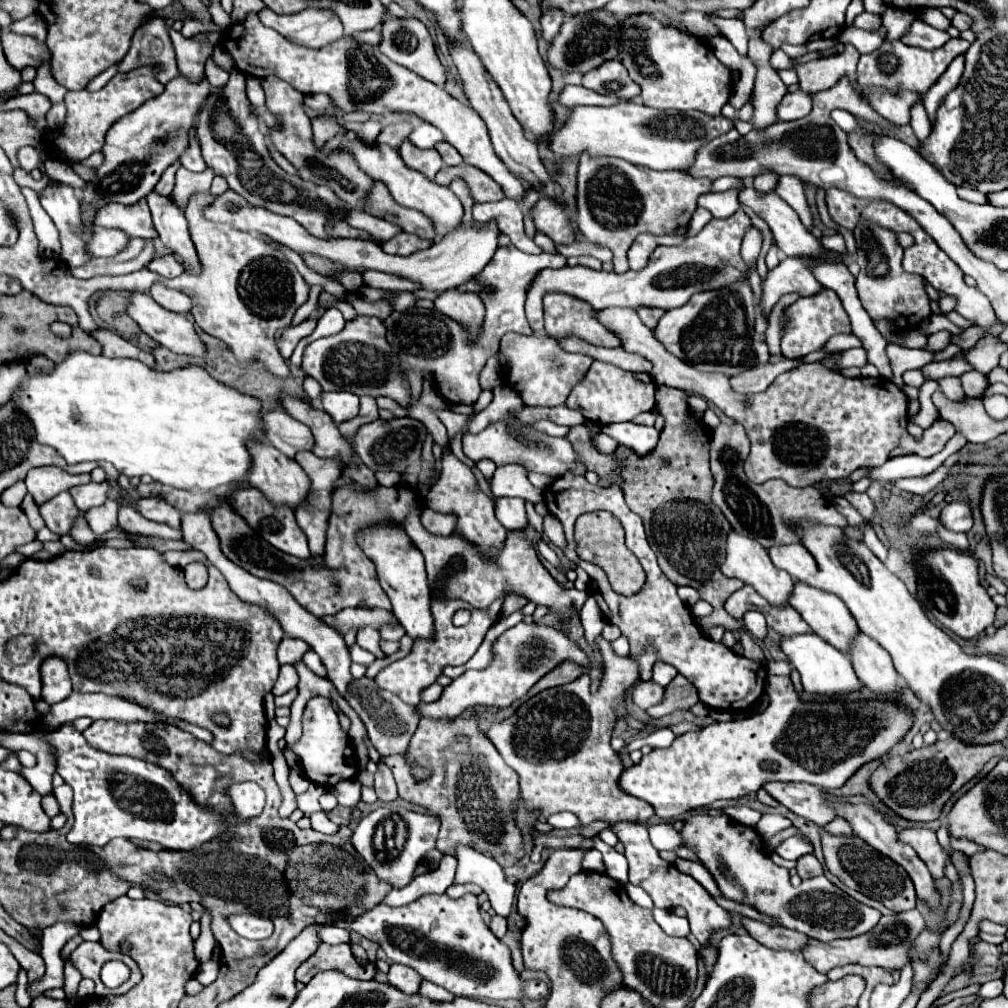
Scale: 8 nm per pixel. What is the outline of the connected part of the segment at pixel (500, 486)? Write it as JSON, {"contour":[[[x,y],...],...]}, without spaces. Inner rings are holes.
{"contour":[[[504,464],[498,466],[494,476],[488,480],[488,486],[494,494],[494,498],[502,496],[518,496],[530,502],[540,502],[542,500],[542,490],[534,488],[530,480],[526,478],[526,470],[516,464]]]}

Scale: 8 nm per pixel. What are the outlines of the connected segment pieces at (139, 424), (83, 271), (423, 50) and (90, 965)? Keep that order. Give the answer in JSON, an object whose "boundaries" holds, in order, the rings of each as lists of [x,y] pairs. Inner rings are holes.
{"boundaries":[[[[74,352],[70,354],[62,364],[56,364],[56,368],[50,374],[44,376],[30,376],[24,380],[24,384],[12,394],[18,402],[18,408],[32,420],[36,428],[38,442],[48,444],[56,448],[68,464],[78,464],[78,462],[88,462],[88,460],[106,460],[116,466],[118,472],[130,476],[152,476],[156,482],[178,488],[178,490],[190,490],[190,492],[208,492],[216,488],[232,488],[236,484],[244,482],[244,476],[250,472],[250,452],[248,452],[248,442],[254,440],[266,440],[266,428],[264,428],[264,418],[262,418],[262,400],[242,394],[232,386],[226,386],[218,380],[214,380],[204,368],[190,364],[184,368],[176,368],[170,372],[156,372],[148,368],[146,364],[132,360],[132,358],[106,358],[106,356],[92,356],[88,352]]],[[[132,238],[130,246],[122,250],[122,254],[116,254],[112,258],[94,258],[94,262],[88,262],[86,266],[72,268],[72,274],[78,278],[92,278],[98,274],[128,274],[134,270],[144,268],[156,254],[156,240],[144,240],[144,238]]],[[[386,18],[382,22],[382,42],[378,44],[378,50],[384,56],[388,56],[390,60],[414,70],[416,74],[420,74],[422,78],[426,78],[430,82],[436,82],[438,86],[442,86],[446,82],[446,74],[436,56],[432,36],[418,18]]],[[[88,942],[88,944],[80,944],[72,954],[70,954],[70,962],[76,966],[76,970],[84,976],[84,978],[92,978],[96,982],[96,996],[108,996],[108,994],[116,994],[116,990],[110,990],[102,984],[100,980],[100,968],[108,962],[108,960],[124,960],[124,954],[112,954],[108,950],[104,950],[98,942]]]]}

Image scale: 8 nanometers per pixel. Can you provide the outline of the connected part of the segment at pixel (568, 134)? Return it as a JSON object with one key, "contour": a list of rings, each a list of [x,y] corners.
{"contour":[[[624,102],[618,106],[610,106],[610,108],[578,106],[578,108],[572,108],[568,122],[550,136],[550,148],[558,156],[574,156],[574,154],[582,154],[584,150],[588,150],[594,156],[616,156],[616,158],[624,158],[624,160],[638,164],[638,166],[646,166],[650,170],[674,170],[674,168],[686,170],[694,164],[696,154],[704,144],[730,132],[732,128],[734,128],[734,122],[724,118],[722,114],[710,116],[700,110],[688,110],[688,112],[656,110],[656,108],[648,108],[644,104],[638,104],[638,102]]]}

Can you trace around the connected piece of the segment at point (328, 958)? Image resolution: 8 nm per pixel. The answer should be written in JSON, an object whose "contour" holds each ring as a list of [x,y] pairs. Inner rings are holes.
{"contour":[[[322,944],[310,958],[298,966],[296,980],[307,984],[316,972],[328,970],[328,968],[338,968],[344,974],[360,980],[374,978],[374,970],[376,970],[374,962],[368,962],[362,966],[362,963],[354,958],[350,944],[336,944],[336,946]]]}

